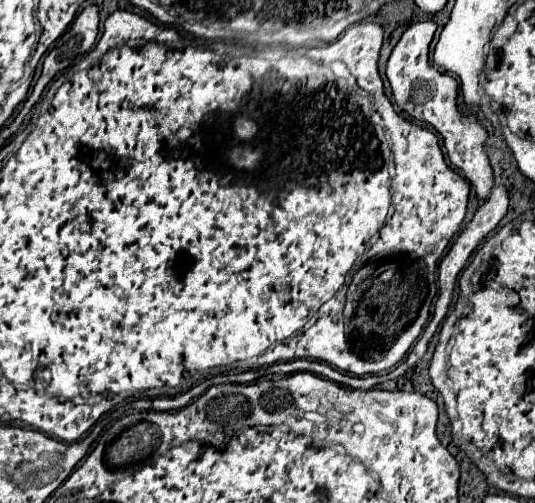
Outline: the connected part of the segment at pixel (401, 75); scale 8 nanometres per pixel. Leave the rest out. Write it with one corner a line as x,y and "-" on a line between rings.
423,21
423,23
411,25
391,51
391,57
387,61
387,79
391,83
395,103
409,117
413,117
415,121
421,121
425,125
431,125
443,137
443,145
447,149
447,155
449,155
449,161
453,163
453,167
461,169
463,177
477,189
477,195
481,197
481,201
487,201
491,197
491,189
495,187
493,169
491,169
489,159
483,151
487,131
479,125
479,121
475,117
459,113
455,79
439,73
429,63
429,43
433,41
433,35
435,35
433,21

